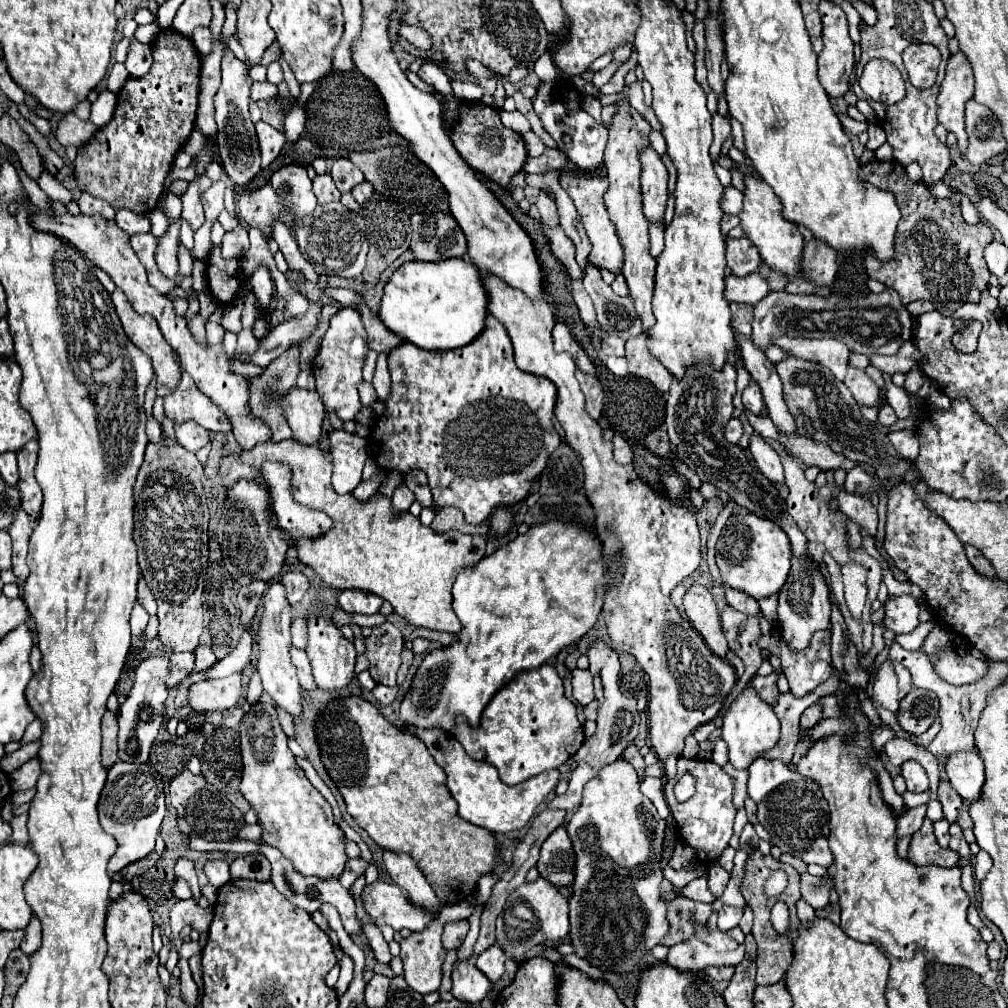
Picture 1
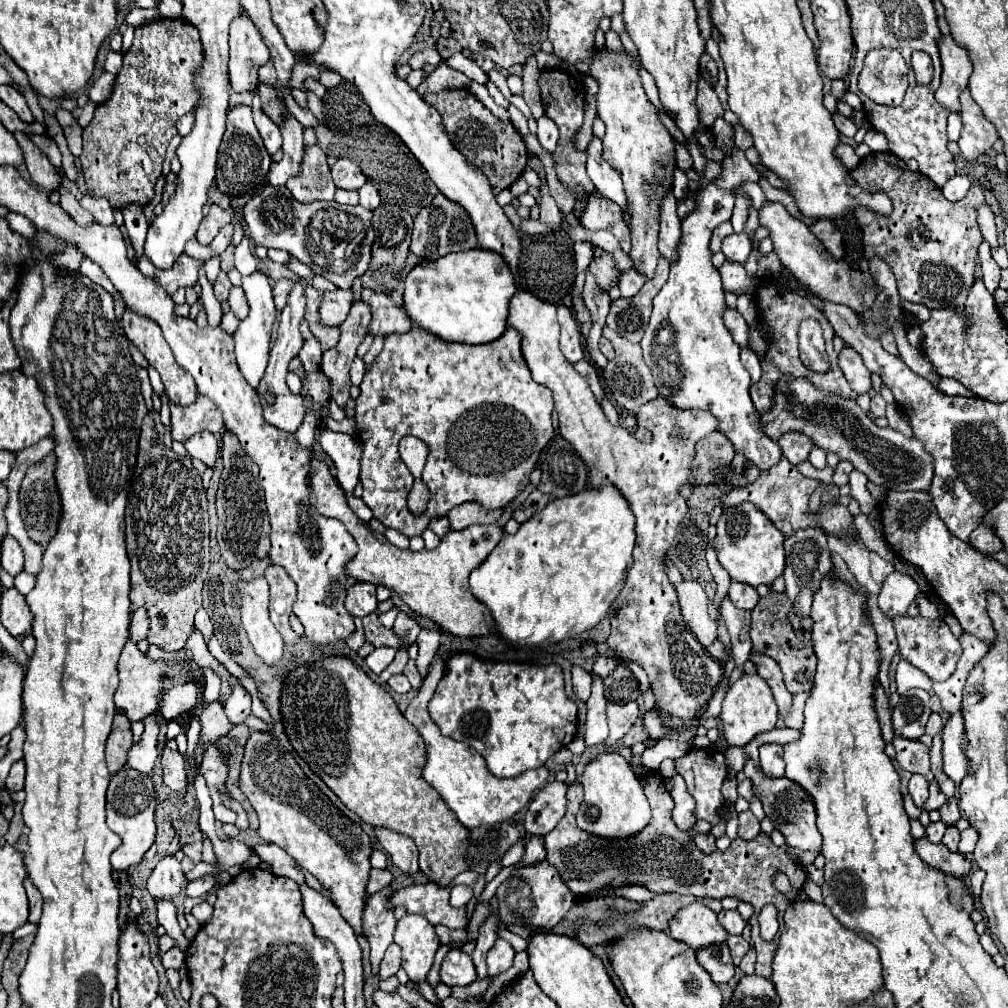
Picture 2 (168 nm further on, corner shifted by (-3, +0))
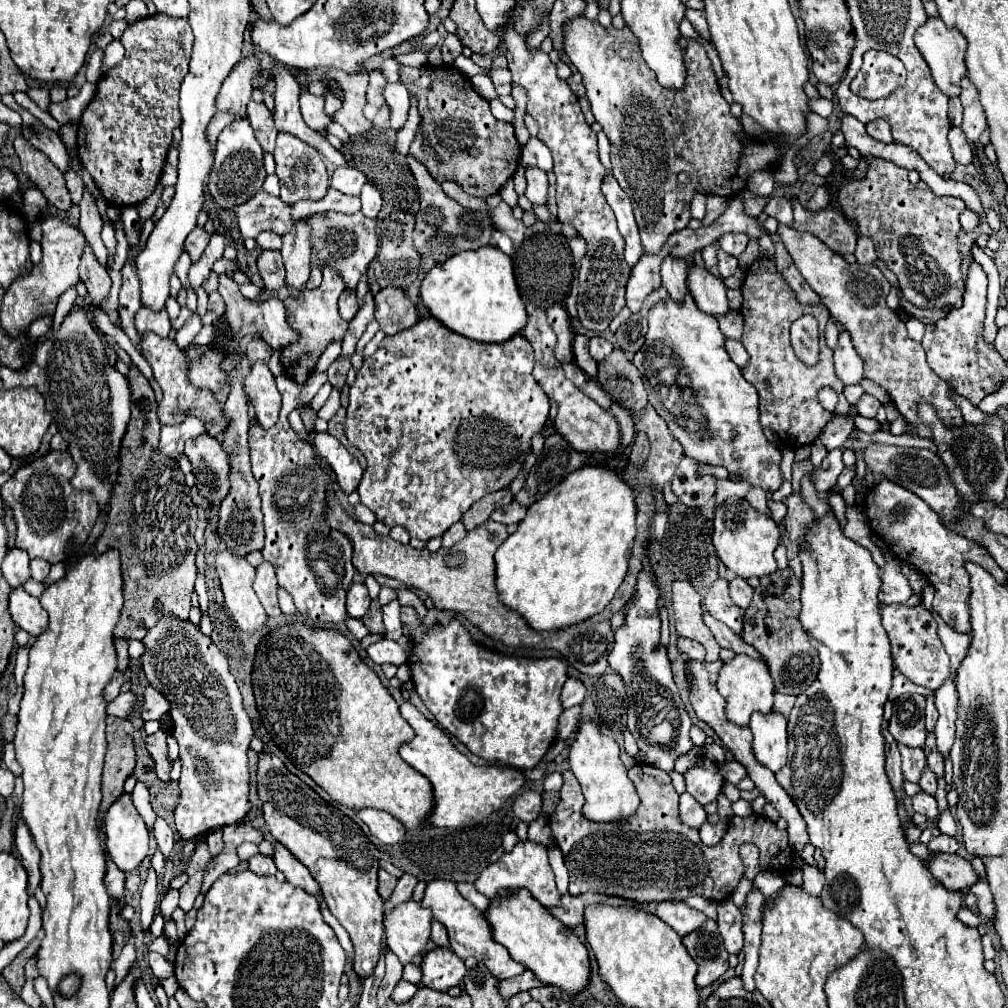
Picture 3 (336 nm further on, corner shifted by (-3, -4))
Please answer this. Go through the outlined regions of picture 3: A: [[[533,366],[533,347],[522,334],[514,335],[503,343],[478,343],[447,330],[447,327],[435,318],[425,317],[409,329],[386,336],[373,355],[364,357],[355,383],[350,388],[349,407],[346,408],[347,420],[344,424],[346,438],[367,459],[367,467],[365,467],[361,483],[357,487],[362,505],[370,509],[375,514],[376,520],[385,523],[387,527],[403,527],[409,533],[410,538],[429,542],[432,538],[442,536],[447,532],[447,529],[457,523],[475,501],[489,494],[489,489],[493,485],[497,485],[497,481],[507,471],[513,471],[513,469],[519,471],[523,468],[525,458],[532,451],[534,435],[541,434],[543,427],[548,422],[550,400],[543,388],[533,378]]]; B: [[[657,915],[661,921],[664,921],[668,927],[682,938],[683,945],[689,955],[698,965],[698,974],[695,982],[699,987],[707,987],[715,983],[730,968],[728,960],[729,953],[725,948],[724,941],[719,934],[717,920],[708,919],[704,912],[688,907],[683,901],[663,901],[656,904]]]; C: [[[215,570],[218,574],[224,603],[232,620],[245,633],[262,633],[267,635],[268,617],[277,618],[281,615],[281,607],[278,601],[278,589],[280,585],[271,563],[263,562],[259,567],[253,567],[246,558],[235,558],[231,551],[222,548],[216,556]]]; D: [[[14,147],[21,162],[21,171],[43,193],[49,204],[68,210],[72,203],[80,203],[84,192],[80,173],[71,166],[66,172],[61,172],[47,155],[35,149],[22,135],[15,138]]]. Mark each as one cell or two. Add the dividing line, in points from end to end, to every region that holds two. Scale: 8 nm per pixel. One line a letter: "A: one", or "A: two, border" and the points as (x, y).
A: one
B: two, border (708, 919), (704, 925), (681, 937)
C: two, border (256, 568), (252, 588), (268, 616)
D: two, border (64, 172), (66, 189), (72, 202)

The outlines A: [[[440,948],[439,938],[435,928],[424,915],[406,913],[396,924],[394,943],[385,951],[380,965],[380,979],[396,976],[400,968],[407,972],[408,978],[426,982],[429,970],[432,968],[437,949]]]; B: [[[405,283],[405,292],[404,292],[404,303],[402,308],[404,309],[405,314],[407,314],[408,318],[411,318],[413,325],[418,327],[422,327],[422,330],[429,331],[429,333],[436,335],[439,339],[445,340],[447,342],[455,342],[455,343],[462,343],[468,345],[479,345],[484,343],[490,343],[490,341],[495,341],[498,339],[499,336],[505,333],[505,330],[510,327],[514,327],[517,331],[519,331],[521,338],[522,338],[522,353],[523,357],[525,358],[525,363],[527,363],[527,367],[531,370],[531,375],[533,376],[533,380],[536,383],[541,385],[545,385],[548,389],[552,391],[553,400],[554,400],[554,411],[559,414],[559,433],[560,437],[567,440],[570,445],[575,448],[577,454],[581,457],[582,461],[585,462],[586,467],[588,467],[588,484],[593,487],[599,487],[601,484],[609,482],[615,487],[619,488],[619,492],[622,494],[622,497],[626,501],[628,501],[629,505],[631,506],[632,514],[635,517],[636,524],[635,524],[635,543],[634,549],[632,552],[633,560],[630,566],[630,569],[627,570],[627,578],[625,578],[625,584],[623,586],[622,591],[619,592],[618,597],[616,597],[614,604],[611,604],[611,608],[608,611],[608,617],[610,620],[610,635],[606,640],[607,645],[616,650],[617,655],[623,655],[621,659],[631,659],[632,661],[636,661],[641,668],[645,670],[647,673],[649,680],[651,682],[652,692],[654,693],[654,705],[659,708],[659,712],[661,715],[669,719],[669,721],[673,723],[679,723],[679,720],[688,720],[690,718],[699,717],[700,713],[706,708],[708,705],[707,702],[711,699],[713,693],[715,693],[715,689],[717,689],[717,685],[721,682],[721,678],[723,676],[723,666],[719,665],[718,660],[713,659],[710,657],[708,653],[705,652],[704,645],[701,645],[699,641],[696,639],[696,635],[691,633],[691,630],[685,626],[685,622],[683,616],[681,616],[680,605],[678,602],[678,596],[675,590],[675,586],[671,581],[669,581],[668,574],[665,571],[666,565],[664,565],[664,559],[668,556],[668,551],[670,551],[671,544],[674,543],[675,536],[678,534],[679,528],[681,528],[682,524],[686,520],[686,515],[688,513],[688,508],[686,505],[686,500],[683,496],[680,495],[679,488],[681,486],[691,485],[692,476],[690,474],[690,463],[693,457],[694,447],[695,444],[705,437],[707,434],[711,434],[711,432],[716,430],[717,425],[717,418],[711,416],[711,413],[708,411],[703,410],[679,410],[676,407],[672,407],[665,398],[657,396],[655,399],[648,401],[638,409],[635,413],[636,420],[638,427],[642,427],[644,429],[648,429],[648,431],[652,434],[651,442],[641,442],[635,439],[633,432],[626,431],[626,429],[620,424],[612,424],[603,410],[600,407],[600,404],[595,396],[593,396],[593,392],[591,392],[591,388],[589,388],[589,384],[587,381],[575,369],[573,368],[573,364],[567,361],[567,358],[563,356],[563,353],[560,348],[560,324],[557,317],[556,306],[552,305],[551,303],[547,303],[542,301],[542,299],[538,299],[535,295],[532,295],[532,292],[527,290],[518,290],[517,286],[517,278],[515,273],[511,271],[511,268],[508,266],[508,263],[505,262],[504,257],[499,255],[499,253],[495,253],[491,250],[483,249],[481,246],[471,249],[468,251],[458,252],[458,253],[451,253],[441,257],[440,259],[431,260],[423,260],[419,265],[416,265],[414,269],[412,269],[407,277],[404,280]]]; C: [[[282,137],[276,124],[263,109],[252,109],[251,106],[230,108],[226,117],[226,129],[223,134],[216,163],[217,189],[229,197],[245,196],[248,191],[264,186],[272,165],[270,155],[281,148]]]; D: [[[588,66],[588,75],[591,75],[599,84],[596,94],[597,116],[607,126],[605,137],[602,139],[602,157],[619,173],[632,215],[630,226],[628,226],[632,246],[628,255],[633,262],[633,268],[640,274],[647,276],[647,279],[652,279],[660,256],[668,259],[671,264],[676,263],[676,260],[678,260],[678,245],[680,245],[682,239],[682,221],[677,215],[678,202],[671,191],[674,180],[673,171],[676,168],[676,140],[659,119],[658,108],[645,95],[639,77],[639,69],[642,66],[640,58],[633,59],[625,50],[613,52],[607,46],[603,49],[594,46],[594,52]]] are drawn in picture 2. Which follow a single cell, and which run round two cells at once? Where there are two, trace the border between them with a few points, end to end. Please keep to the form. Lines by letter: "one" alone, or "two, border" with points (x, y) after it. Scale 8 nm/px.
A: two, border (394, 941), (401, 951), (402, 967)
B: two, border (518, 291), (510, 298), (508, 303), (508, 325)
C: two, border (252, 109), (251, 115), (254, 126), (270, 154)
D: two, border (670, 191), (659, 202), (657, 247), (660, 255)

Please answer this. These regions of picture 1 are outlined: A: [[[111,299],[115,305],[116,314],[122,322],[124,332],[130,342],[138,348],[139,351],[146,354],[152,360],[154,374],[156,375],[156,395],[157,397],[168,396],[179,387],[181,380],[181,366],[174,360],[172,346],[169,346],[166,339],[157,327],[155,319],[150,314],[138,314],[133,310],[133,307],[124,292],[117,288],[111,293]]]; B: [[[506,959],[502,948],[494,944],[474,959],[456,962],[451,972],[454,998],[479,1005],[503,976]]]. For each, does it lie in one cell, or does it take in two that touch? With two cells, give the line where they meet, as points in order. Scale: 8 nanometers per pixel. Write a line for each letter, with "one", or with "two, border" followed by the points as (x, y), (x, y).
A: one
B: two, border (474, 959), (475, 966), (492, 984)

